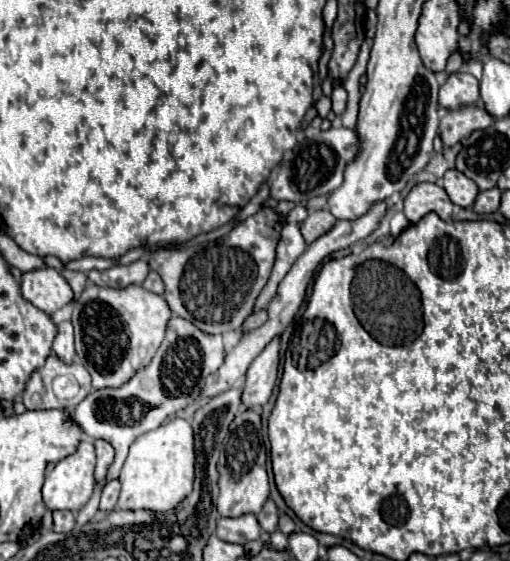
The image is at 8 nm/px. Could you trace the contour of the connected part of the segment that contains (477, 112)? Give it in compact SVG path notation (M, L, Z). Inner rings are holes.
M464 107L456 111L448 111L440 119L440 137L444 147L456 145L460 139L466 139L470 133L478 129L486 129L492 123L492 117L484 111L484 107Z

